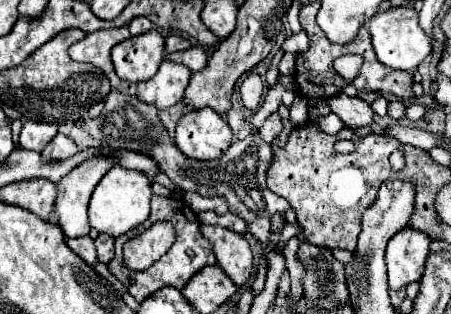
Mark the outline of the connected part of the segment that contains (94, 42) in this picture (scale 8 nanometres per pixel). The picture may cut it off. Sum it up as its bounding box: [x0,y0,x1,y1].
[68,27,130,88]

